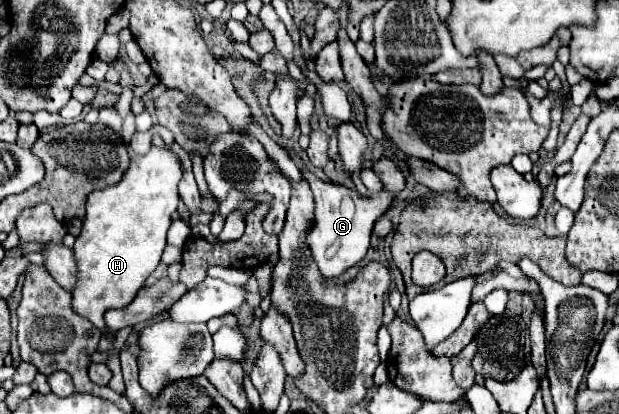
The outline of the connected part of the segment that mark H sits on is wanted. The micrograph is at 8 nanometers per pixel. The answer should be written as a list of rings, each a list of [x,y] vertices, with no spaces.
[[[151,146],[147,154],[131,158],[129,168],[125,170],[123,178],[115,186],[107,186],[103,190],[89,194],[87,216],[83,220],[81,234],[77,236],[73,246],[73,252],[77,256],[77,266],[79,266],[79,280],[77,280],[77,288],[73,290],[73,310],[79,316],[85,316],[91,324],[95,324],[101,330],[101,334],[111,340],[111,348],[115,346],[115,332],[103,326],[103,314],[109,308],[125,308],[129,302],[133,302],[137,292],[143,288],[147,276],[161,262],[161,254],[167,244],[165,236],[171,226],[171,214],[177,212],[177,206],[179,206],[177,184],[181,182],[183,174],[185,174],[183,162],[171,148]]]

